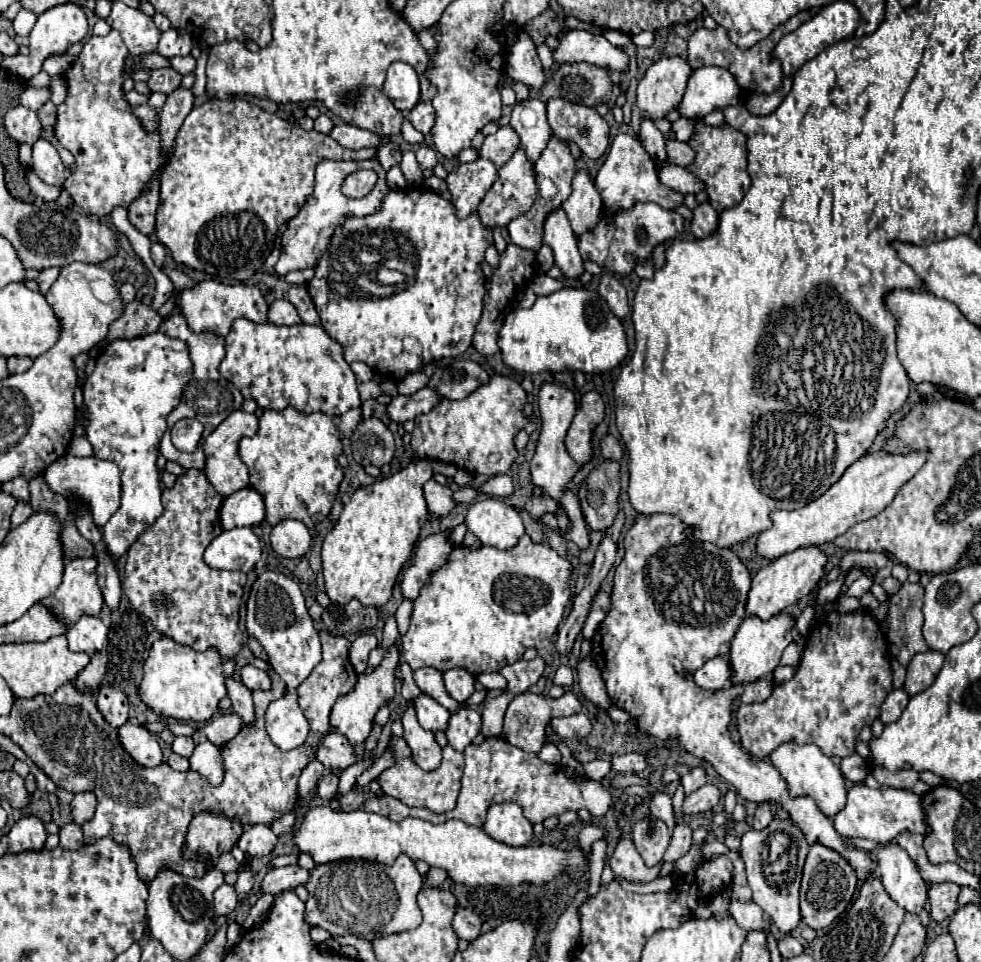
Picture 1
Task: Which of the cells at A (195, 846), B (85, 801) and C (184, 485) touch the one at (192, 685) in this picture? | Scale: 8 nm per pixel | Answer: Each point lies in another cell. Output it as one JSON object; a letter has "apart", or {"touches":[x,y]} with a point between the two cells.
{"A":"apart","B":"apart","C":{"touches":[197,649]}}

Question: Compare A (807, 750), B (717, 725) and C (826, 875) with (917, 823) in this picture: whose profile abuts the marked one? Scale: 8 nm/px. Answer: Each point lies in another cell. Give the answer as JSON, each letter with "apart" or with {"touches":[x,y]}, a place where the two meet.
{"A":{"touches":[844,805]},"B":{"touches":[836,830]},"C":"apart"}

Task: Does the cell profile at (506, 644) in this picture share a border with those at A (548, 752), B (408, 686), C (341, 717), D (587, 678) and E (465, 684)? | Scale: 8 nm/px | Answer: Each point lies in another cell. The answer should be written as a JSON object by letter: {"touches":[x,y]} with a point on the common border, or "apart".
{"A":"apart","B":{"touches":[407,663]},"C":{"touches":[400,652]},"D":"apart","E":{"touches":[462,668]}}

